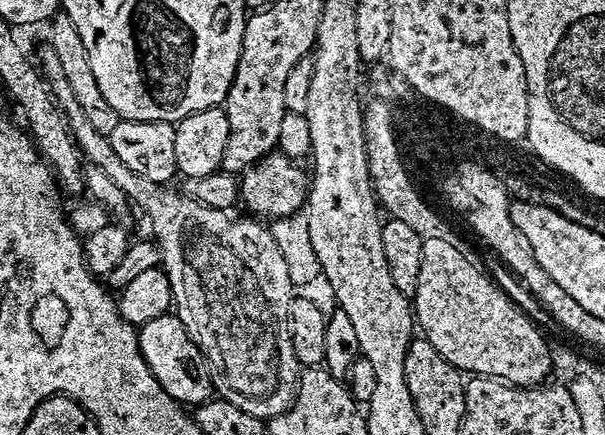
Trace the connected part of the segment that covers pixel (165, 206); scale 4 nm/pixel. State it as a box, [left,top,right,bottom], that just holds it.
[36,44,300,419]

